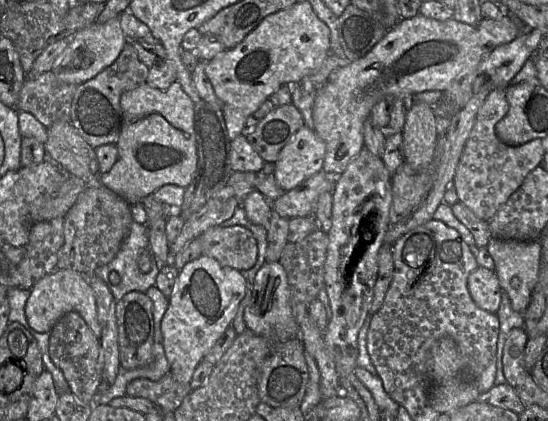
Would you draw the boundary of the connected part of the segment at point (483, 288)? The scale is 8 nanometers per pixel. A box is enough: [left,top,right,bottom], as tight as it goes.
[467,266,502,314]

